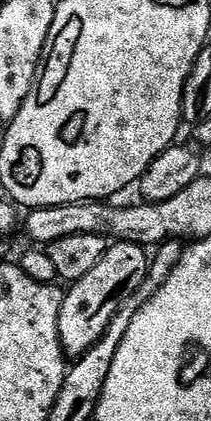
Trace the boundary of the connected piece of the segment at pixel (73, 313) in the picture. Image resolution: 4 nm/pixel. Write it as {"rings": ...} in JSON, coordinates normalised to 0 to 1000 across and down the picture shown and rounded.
{"rings":[[[531,575],[507,599],[365,670],[313,684],[280,746],[280,808],[318,848],[398,843],[517,781],[517,762],[559,743],[564,727],[621,694],[649,689],[697,653],[706,606],[640,577]]]}

